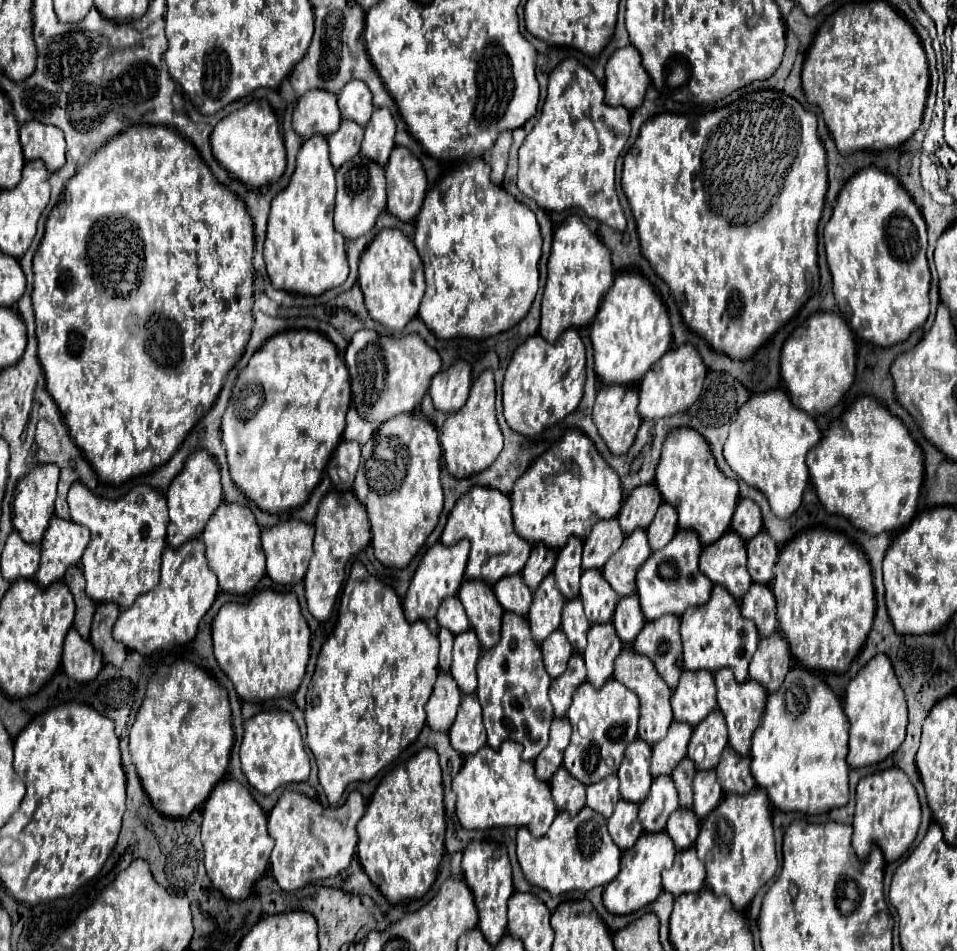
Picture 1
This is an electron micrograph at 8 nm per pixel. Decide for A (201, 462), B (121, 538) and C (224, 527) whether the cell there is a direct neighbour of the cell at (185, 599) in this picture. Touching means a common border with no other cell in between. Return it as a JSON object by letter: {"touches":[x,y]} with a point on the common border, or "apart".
{"A":{"touches":[182,544]},"B":{"touches":[151,589]},"C":{"touches":[207,563]}}

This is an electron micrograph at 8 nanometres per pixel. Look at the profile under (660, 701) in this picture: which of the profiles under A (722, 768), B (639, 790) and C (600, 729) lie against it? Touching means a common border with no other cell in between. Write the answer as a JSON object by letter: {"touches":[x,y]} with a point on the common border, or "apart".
{"A":"apart","B":{"touches":[645,741]},"C":{"touches":[637,698]}}

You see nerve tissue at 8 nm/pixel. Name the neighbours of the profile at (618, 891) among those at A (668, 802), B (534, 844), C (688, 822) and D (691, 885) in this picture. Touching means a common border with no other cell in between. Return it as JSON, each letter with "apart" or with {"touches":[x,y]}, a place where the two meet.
{"A":{"touches":[653,832]},"B":{"touches":[618,870]},"C":{"touches":[671,839]},"D":{"touches":[666,868]}}

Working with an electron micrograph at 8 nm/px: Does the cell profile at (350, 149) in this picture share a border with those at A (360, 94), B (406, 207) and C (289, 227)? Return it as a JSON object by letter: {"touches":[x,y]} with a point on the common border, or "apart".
{"A":{"touches":[354,121]},"B":"apart","C":{"touches":[329,154]}}

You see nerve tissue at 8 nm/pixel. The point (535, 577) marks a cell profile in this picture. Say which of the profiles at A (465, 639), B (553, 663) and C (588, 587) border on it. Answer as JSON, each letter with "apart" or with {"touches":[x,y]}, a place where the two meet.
{"A":"apart","B":"apart","C":"apart"}

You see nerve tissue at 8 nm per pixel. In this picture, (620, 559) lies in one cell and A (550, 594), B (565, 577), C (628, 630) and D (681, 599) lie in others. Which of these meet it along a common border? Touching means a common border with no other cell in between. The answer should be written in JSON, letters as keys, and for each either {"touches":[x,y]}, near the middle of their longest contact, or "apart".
{"A":"apart","B":"apart","C":{"touches":[628,594]},"D":{"touches":[638,570]}}

